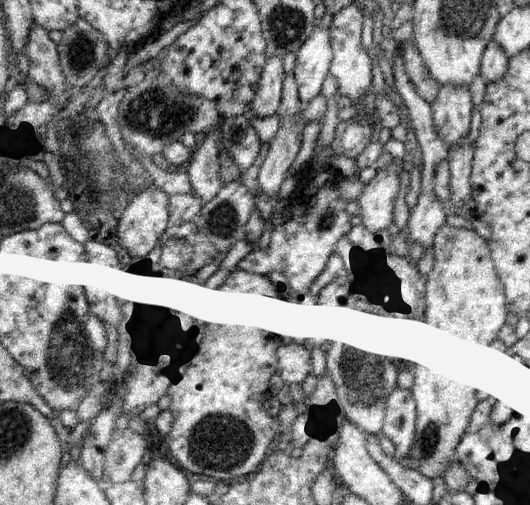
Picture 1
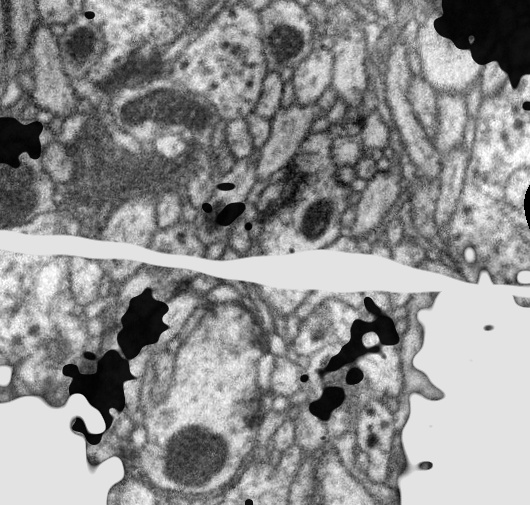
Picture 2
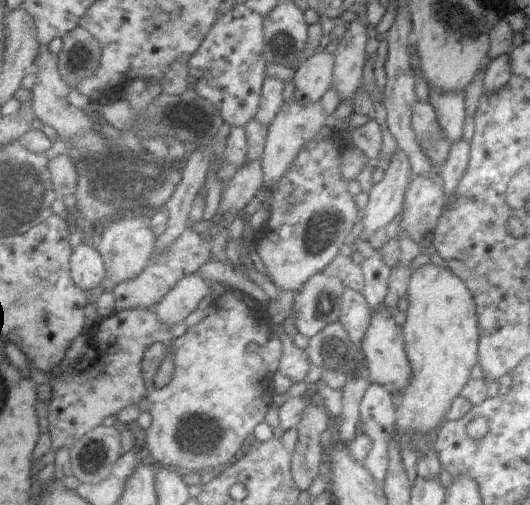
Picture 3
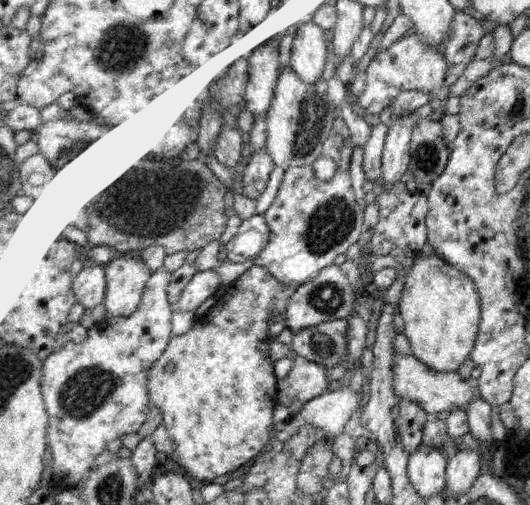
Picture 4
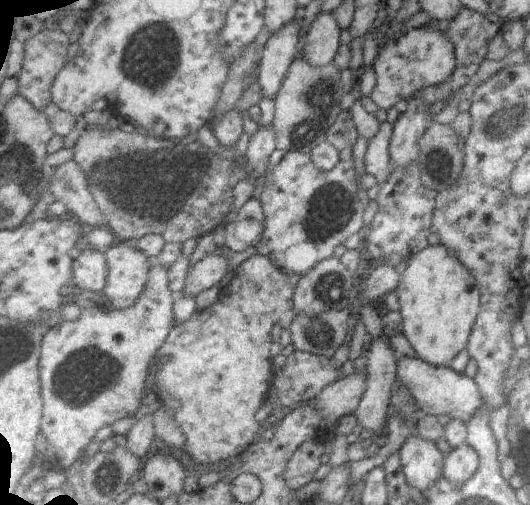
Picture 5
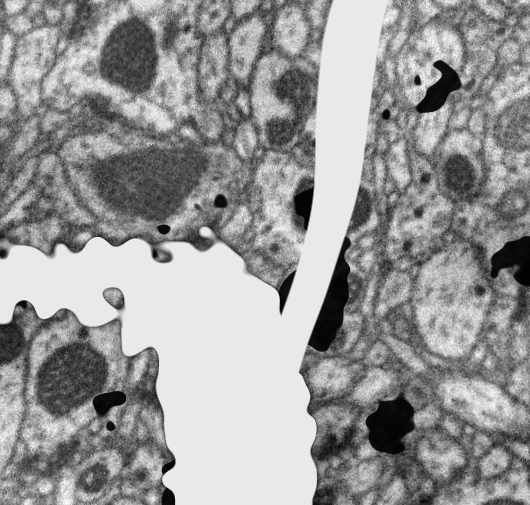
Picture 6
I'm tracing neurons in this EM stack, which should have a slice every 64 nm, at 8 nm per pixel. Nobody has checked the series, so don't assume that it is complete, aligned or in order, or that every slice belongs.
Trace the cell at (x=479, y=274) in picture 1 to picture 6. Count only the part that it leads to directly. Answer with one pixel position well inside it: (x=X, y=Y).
(x=453, y=296)

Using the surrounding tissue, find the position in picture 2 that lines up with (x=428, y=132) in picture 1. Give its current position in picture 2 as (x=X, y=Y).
(x=420, y=160)

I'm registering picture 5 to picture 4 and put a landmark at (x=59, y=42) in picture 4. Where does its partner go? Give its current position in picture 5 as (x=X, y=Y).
(x=94, y=47)

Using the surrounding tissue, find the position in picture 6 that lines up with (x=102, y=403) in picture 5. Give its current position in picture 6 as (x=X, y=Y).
(x=87, y=401)

